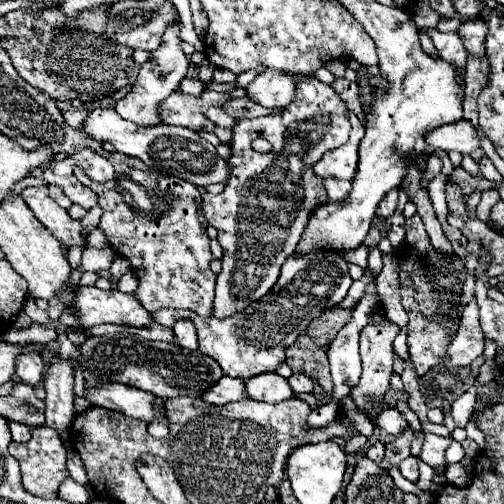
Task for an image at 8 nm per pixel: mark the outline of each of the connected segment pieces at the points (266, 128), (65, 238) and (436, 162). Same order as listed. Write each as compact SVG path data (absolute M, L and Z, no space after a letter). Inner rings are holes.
M296 74L296 96L290 106L286 106L278 114L268 114L260 118L238 118L232 128L230 142L230 158L226 160L230 166L230 178L222 194L202 194L202 212L208 222L218 230L218 242L224 250L222 256L222 272L216 280L216 300L214 300L214 316L228 318L234 312L246 308L250 302L266 296L270 288L276 284L280 276L280 268L288 256L292 256L304 226L312 214L312 210L328 200L324 182L314 174L314 164L328 152L342 146L350 134L350 122L346 118L346 106L336 96L332 86L322 84L310 74ZM254 138L266 138L272 142L274 150L270 154L260 154L252 150Z
M48 186L26 188L20 194L34 216L54 234L54 238L72 248L72 246L86 246L86 238L82 238L82 226L78 220L72 220L64 208L60 208L50 196Z
M430 154L430 156L428 156L428 170L426 170L426 176L424 176L422 186L428 186L430 180L432 180L440 170L442 170L442 160L440 160L436 154Z

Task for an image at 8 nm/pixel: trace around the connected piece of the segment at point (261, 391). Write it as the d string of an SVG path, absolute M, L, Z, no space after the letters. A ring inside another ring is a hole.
M264 374L264 376L252 376L246 382L246 392L250 400L260 400L260 402L280 402L280 400L288 400L290 396L294 396L290 384L286 378L278 376L278 374Z

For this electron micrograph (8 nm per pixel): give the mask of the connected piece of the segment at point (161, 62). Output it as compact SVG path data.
M178 24L170 26L164 36L162 36L162 44L152 52L150 60L140 68L140 74L138 74L138 80L136 84L132 86L132 90L116 102L114 110L124 118L124 120L130 120L138 126L156 126L160 124L160 114L158 114L158 108L160 104L174 92L174 88L182 82L182 78L186 76L188 72L188 58L186 54L182 52L180 48L180 36L178 36Z

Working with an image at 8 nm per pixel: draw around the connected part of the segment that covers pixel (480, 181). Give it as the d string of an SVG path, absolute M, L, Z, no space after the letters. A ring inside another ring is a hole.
M454 168L454 172L450 174L450 178L448 178L452 184L458 184L464 192L464 200L468 200L468 196L474 192L474 190L490 190L490 188L494 188L492 186L492 182L488 182L486 178L474 178L474 176L470 176L464 168Z

